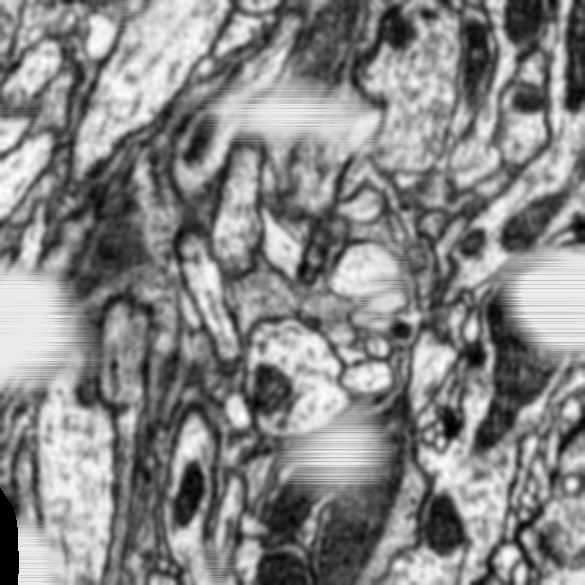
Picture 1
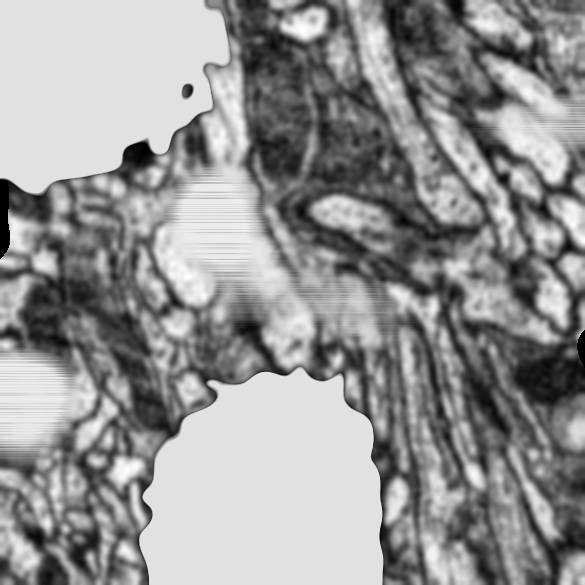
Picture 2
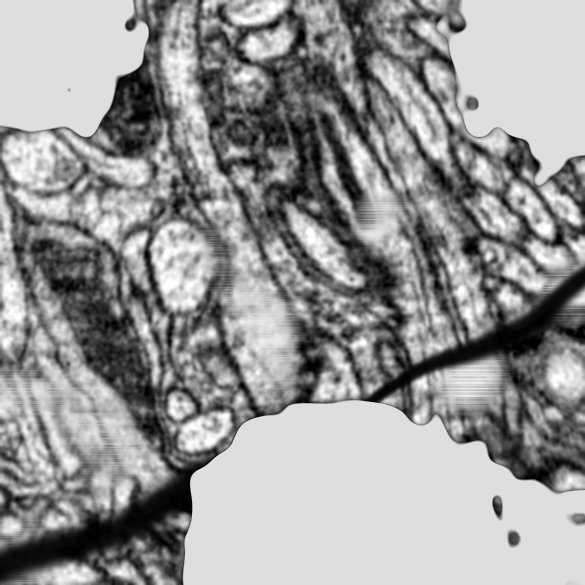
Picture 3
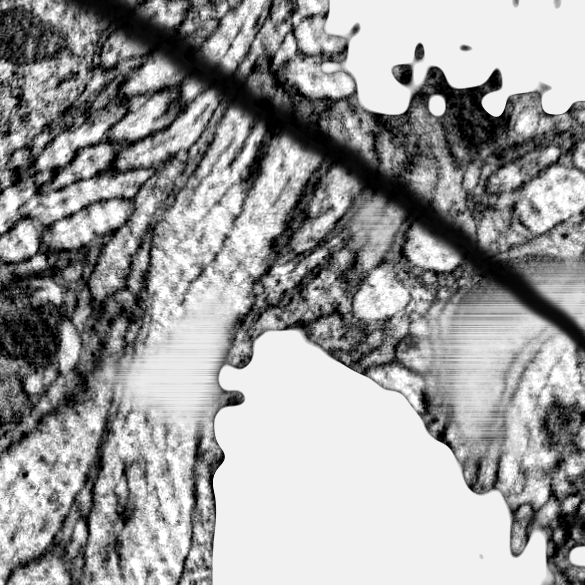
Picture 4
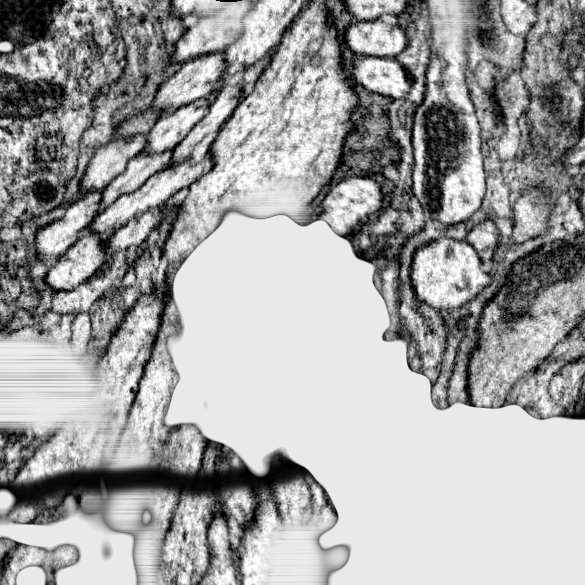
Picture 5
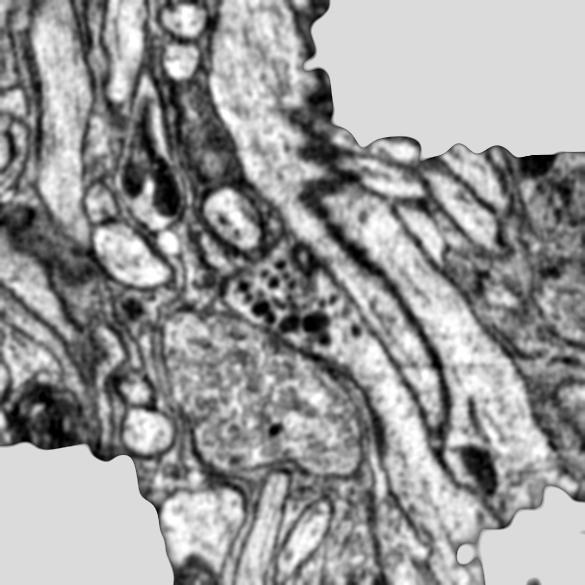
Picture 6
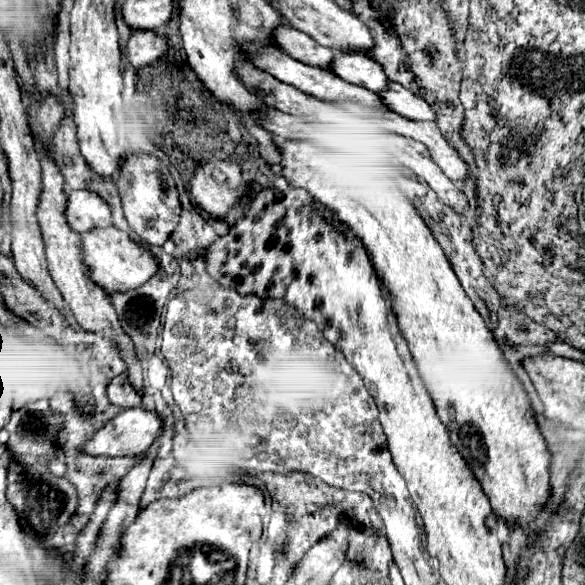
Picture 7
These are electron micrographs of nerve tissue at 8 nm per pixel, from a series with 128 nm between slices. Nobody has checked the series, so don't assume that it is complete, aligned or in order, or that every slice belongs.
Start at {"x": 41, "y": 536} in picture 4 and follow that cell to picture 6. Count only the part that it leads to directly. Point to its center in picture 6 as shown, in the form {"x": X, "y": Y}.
{"x": 494, "y": 448}

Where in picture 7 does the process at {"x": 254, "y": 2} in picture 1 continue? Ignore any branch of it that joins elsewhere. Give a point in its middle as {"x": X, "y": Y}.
{"x": 143, "y": 10}

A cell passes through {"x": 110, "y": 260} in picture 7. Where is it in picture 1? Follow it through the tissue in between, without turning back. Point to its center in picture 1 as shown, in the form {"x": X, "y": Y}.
{"x": 368, "y": 269}

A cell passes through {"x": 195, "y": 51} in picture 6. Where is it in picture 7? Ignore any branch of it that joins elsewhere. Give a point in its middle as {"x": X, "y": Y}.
{"x": 145, "y": 47}

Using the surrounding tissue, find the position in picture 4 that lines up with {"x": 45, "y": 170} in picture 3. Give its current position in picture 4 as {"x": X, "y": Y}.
{"x": 532, "y": 202}

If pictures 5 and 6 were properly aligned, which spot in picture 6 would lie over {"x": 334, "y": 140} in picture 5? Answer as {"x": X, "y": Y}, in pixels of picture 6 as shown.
{"x": 246, "y": 143}

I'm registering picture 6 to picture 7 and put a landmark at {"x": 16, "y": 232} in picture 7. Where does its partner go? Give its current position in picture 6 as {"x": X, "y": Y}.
{"x": 12, "y": 212}

